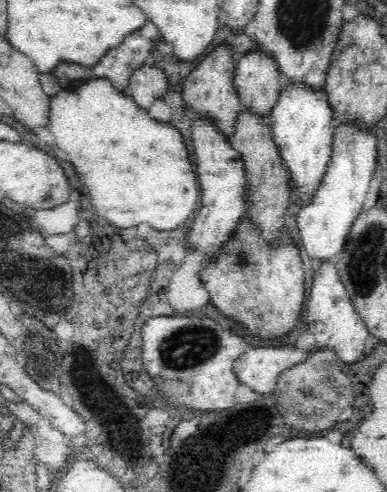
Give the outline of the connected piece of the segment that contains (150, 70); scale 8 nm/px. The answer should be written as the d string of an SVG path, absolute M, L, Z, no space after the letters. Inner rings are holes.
M145 63L132 73L127 92L139 108L148 111L157 99L163 98L167 89L168 80L163 69Z

